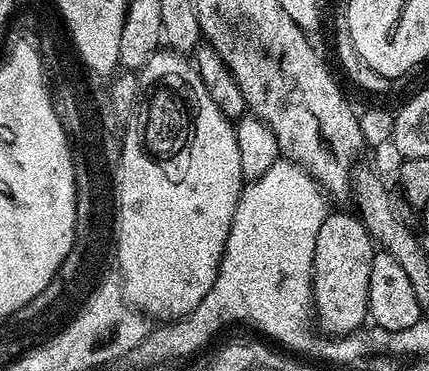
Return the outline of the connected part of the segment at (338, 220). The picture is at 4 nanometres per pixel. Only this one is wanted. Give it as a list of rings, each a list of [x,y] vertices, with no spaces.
[[[332,211],[321,222],[321,230],[317,233],[317,250],[313,250],[313,270],[311,271],[311,298],[313,316],[331,338],[346,336],[349,332],[358,332],[368,319],[367,291],[369,290],[369,270],[373,270],[373,258],[377,251],[367,227],[358,215],[347,212]]]

